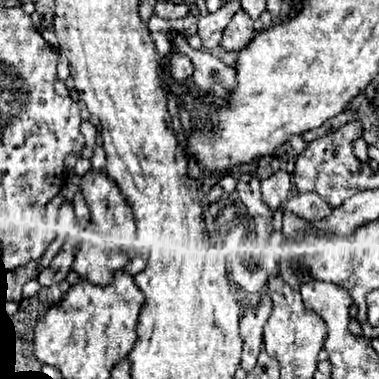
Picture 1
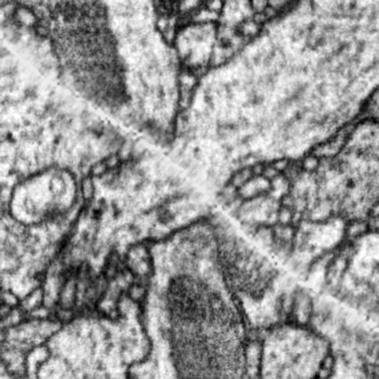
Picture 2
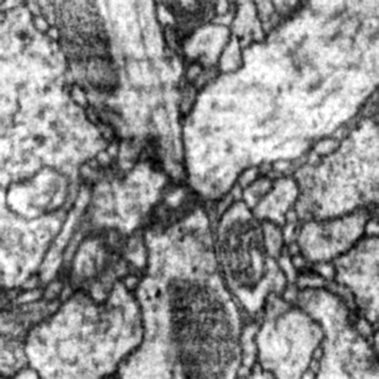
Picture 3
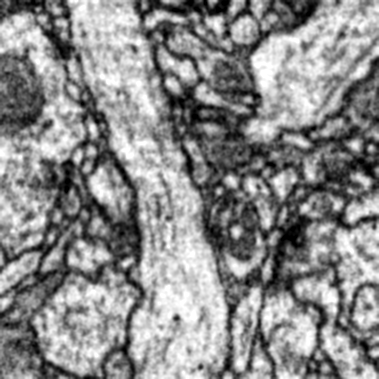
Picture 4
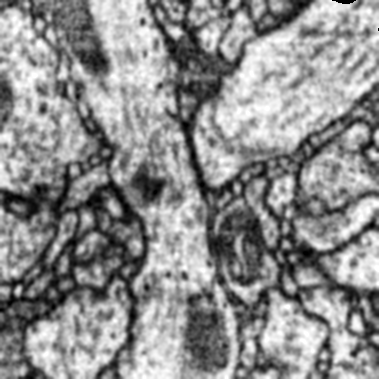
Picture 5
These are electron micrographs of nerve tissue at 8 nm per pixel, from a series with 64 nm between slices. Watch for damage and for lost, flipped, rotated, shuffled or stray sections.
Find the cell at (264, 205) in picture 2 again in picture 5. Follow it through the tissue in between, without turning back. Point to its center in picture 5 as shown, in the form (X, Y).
(282, 191)

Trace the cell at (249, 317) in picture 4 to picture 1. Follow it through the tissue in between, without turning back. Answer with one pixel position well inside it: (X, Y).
(251, 325)

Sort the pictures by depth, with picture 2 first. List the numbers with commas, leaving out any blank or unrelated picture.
2, 3, 5, 1, 4

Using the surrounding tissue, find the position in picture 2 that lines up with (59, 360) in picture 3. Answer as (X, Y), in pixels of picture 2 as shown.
(69, 368)

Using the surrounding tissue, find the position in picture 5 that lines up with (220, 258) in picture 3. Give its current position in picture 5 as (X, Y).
(218, 259)

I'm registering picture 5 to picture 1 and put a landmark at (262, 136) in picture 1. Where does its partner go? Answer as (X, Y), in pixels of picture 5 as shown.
(271, 136)

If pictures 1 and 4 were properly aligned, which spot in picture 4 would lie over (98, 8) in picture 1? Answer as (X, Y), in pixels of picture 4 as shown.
(104, 9)

